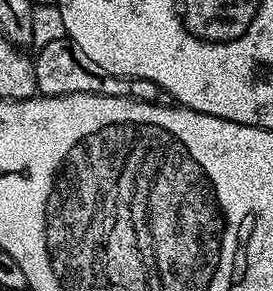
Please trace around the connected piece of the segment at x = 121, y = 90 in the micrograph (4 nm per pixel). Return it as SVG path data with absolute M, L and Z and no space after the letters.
M67 36L42 47L34 57L36 67L36 88L45 97L61 97L75 93L100 93L103 97L135 97L138 101L159 102L162 90L158 83L129 80L126 77L112 77L109 73L101 73L86 55L82 55L82 47L78 47Z

